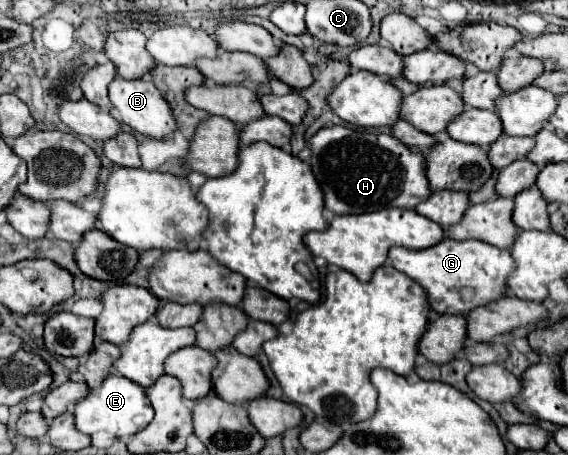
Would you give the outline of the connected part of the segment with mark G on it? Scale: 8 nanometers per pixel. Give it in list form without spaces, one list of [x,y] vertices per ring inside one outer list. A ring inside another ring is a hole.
[[[441,240],[439,244],[425,248],[425,250],[409,250],[409,248],[399,248],[393,246],[389,250],[389,262],[393,268],[401,270],[403,274],[407,274],[411,280],[419,282],[427,294],[427,302],[429,306],[439,312],[439,314],[467,314],[471,308],[475,306],[483,306],[487,302],[493,302],[501,296],[507,294],[507,274],[511,274],[511,270],[515,268],[515,262],[511,258],[511,254],[507,250],[495,248],[495,246],[487,246],[487,242],[479,242],[479,240],[463,240],[463,242],[455,242],[455,240]],[[463,290],[471,290],[473,296],[469,300],[463,298]]]

